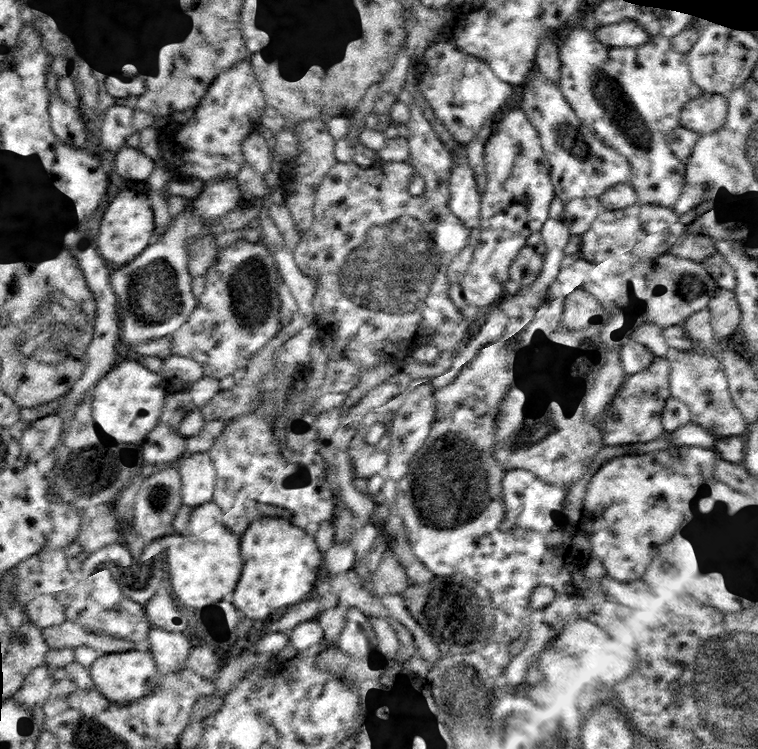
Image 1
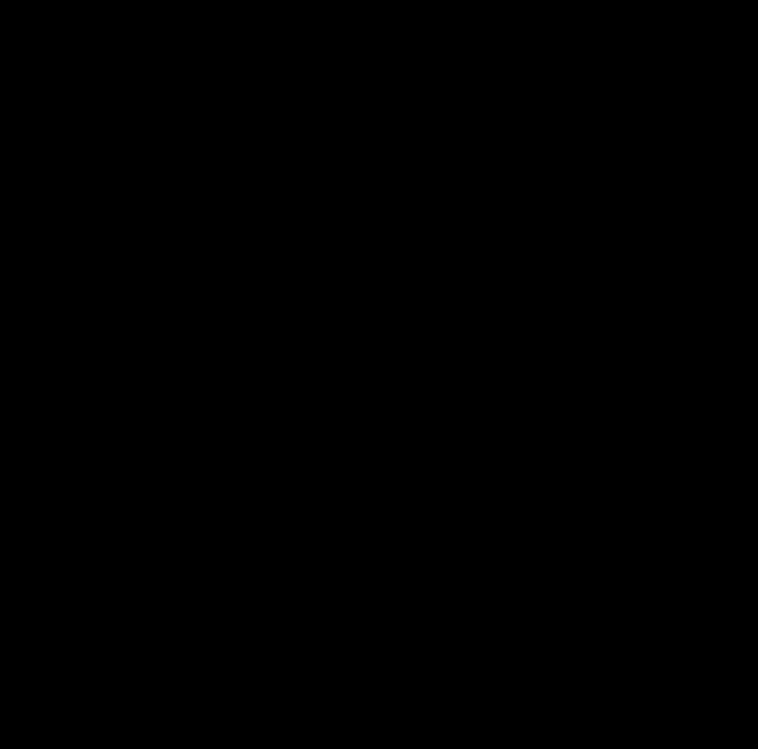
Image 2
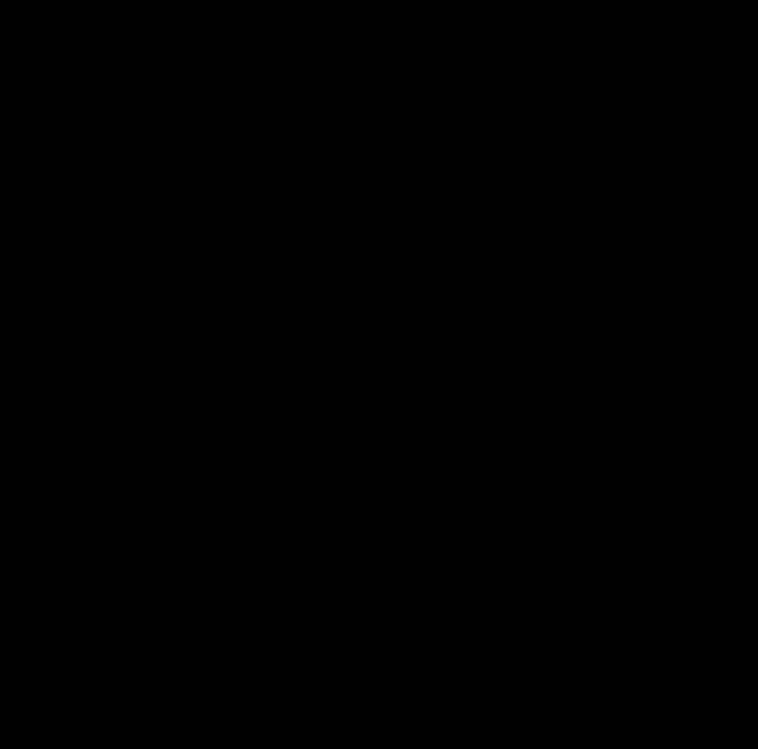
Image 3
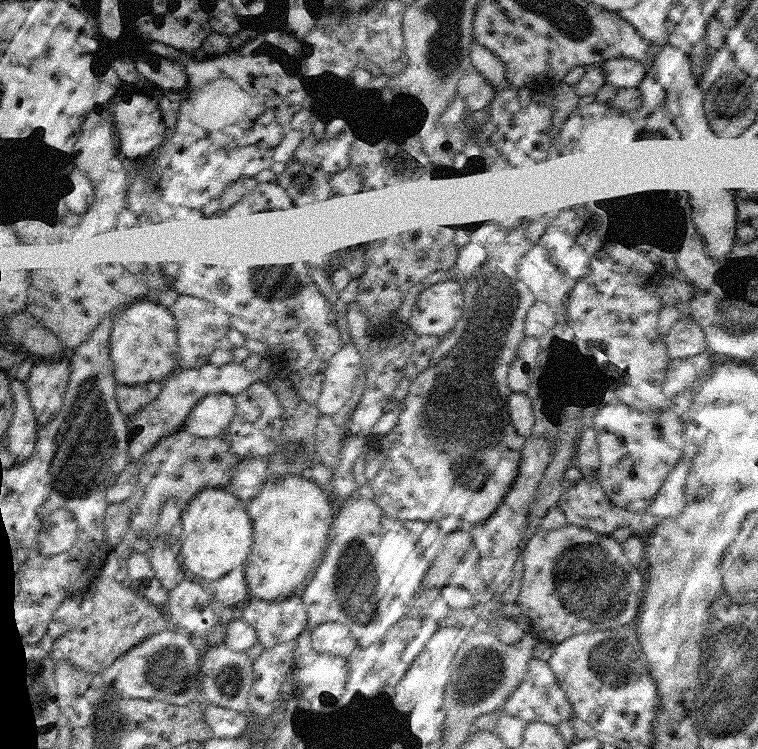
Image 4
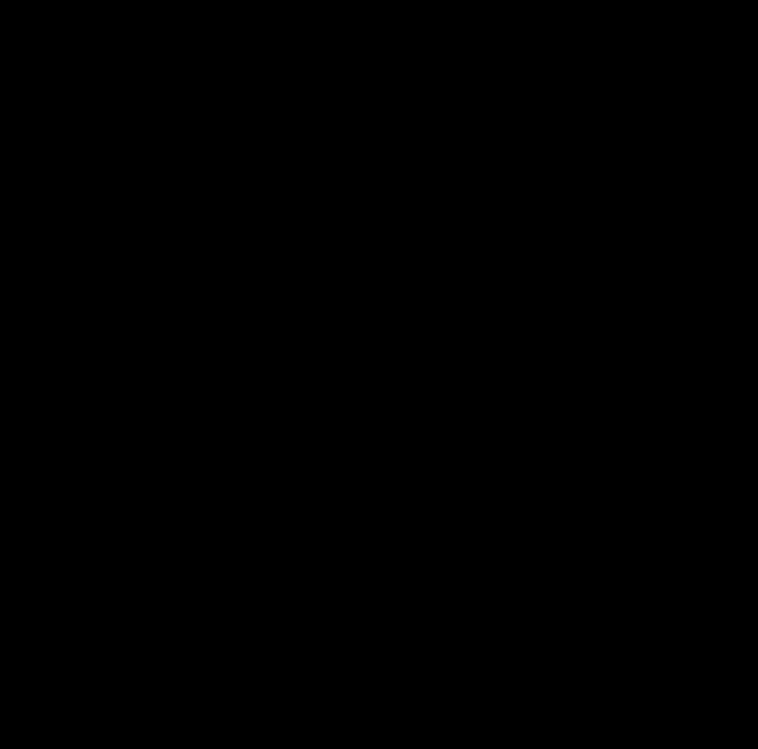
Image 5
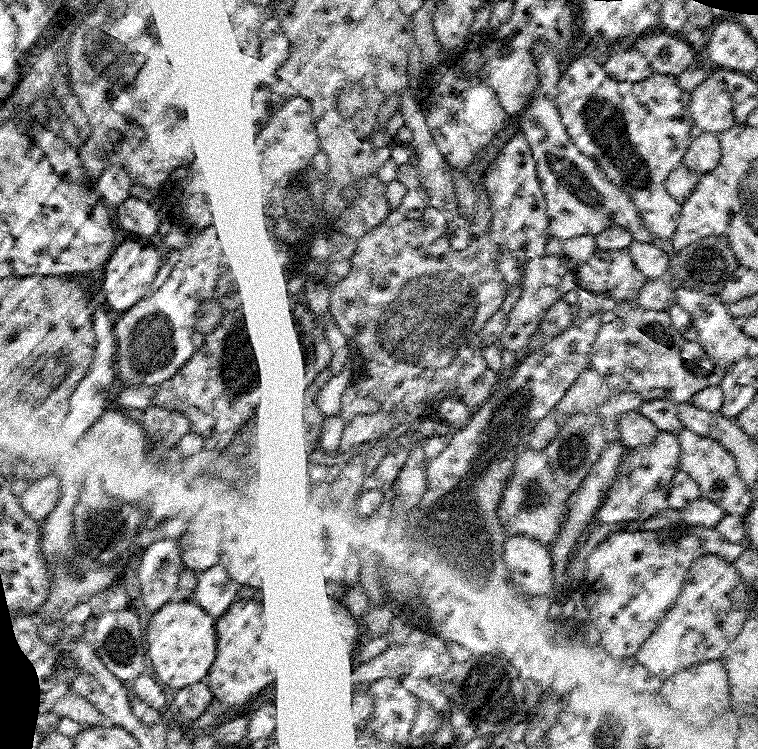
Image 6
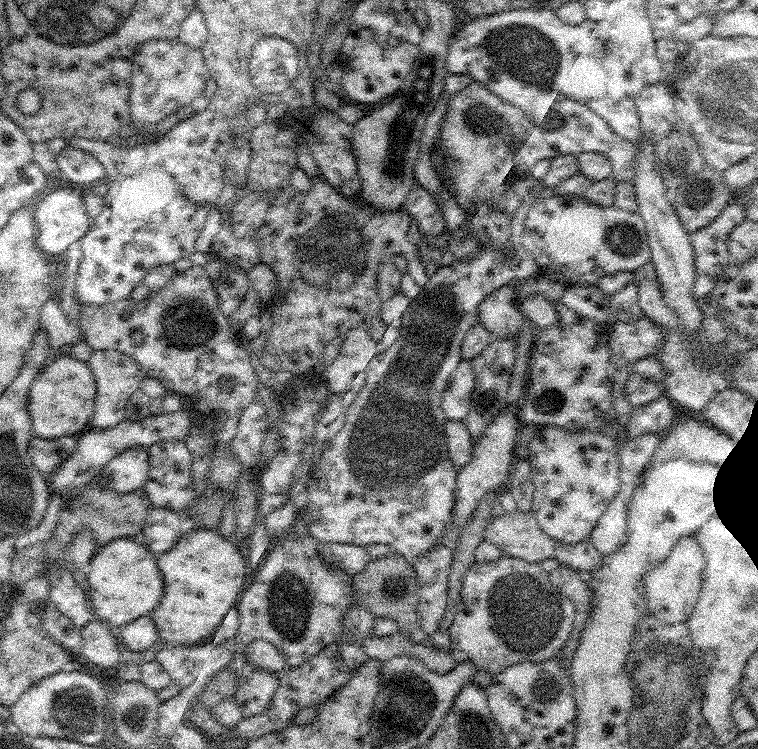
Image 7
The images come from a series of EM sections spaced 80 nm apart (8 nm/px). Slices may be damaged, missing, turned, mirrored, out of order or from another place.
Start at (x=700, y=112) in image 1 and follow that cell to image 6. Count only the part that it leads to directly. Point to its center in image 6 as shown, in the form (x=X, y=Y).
(x=705, y=154)

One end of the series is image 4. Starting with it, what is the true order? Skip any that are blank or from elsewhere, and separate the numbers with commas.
4, 7, 6, 1

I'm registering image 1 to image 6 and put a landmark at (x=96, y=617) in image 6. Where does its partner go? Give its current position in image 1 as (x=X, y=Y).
(x=85, y=557)

